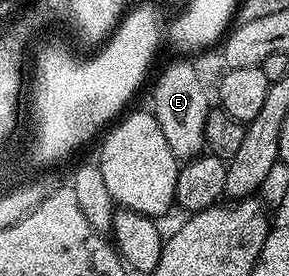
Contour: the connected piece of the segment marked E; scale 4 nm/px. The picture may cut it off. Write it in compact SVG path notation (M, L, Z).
M174 62L160 74L152 92L152 113L164 132L174 158L186 162L196 158L205 147L206 122L210 111L207 87L201 82L195 65Z

